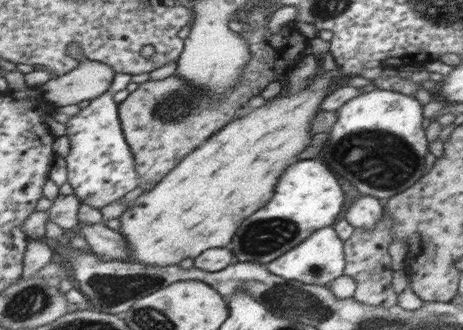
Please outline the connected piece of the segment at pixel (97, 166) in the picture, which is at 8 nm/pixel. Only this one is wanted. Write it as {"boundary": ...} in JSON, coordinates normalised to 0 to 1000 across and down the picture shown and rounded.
{"boundary":[[[251,221],[240,267],[214,297],[192,303],[186,324],[156,352],[140,373],[145,415],[149,418],[149,467],[145,485],[147,558],[160,573],[177,621],[192,621],[218,633],[235,624],[283,576],[292,576],[305,558],[305,536],[292,512],[289,467],[270,418],[261,370],[261,309],[248,309],[248,279],[270,273],[283,255],[283,227]]]}

